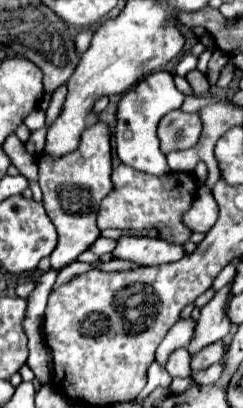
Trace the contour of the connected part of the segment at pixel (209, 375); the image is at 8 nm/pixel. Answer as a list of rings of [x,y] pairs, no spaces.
[[[213,364],[211,368],[205,368],[205,370],[193,370],[191,378],[199,384],[215,384],[219,380],[219,372],[223,372],[223,366]]]

